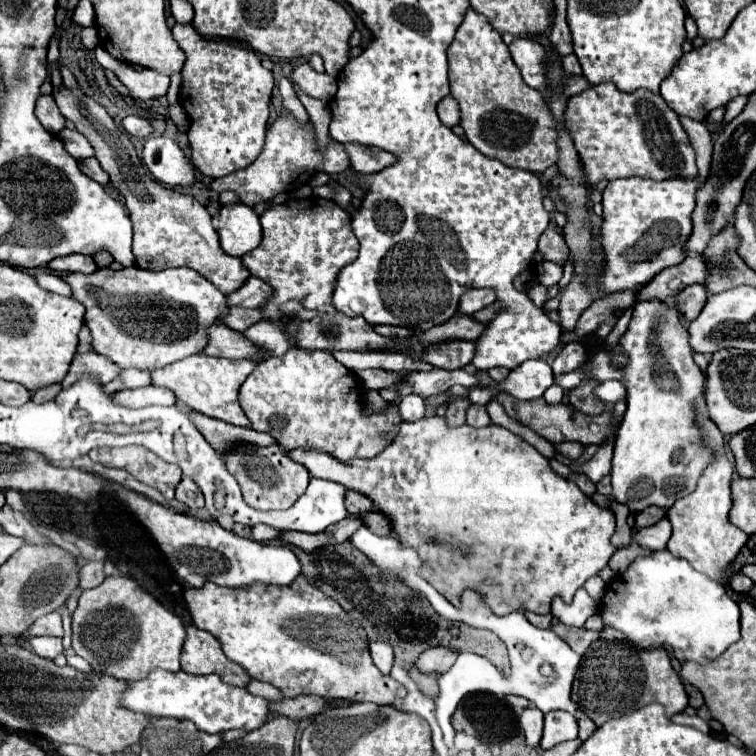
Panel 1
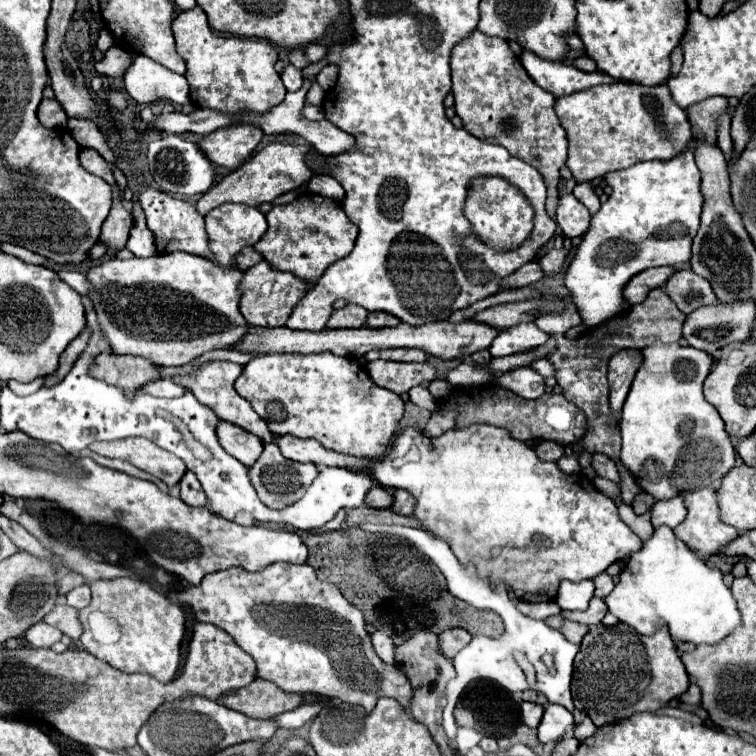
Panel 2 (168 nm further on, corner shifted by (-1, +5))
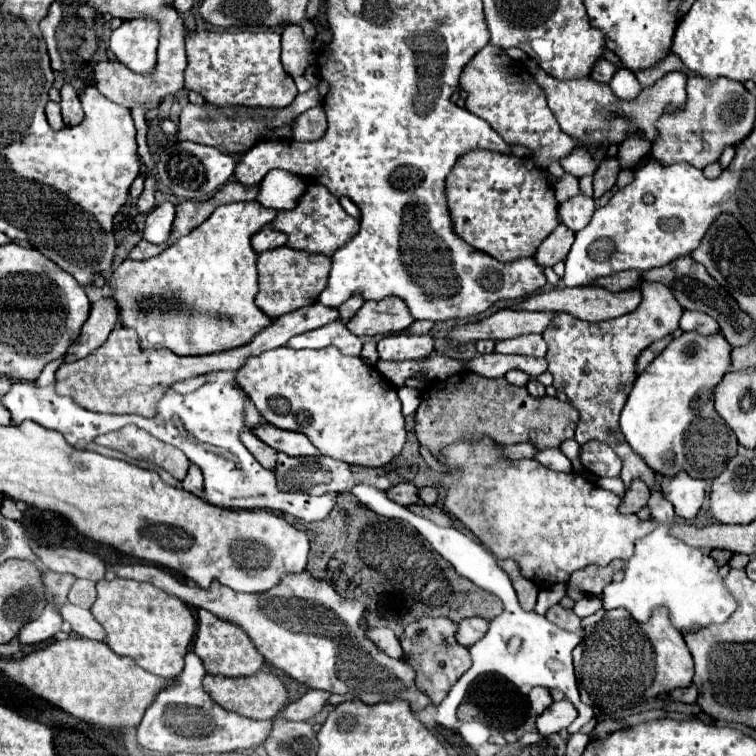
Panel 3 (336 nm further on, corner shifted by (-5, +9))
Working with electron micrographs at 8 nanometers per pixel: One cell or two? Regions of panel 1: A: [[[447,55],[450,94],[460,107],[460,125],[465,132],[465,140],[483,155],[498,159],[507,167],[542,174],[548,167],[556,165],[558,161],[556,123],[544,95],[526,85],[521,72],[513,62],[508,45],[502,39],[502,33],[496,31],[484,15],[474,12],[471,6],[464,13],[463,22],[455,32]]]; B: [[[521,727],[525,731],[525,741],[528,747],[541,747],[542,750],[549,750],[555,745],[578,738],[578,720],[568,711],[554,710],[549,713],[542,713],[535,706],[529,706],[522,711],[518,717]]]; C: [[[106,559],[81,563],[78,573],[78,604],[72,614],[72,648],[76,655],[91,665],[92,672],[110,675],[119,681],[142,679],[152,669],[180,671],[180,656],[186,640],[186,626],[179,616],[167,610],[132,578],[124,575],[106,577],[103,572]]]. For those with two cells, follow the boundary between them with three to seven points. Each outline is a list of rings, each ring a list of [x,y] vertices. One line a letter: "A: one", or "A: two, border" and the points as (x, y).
A: one
B: two, border (544, 714), (542, 730), (539, 745)
C: two, border (106, 578), (96, 586), (79, 591)

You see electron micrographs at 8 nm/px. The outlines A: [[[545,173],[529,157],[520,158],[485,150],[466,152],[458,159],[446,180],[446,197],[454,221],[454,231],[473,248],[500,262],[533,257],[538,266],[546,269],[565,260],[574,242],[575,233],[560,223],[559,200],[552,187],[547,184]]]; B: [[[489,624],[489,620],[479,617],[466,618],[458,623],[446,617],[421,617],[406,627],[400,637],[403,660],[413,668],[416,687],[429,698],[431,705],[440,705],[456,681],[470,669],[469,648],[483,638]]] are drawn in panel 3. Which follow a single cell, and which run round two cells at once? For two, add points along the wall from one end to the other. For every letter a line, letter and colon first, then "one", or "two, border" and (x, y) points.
A: two, border (559, 222), (539, 244), (533, 256)
B: two, border (457, 623), (454, 637), (461, 645), (468, 649)

